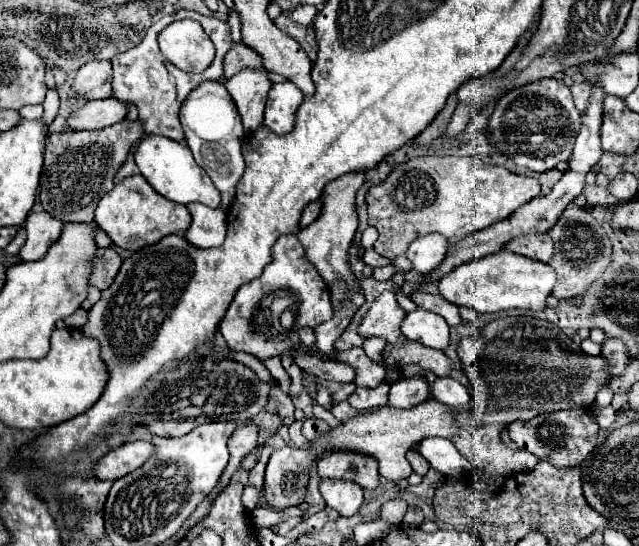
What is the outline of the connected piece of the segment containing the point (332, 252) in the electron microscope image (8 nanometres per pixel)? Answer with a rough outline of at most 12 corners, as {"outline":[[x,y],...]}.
{"outline":[[364,173],[328,183],[298,239],[328,285],[352,283],[346,251]]}

